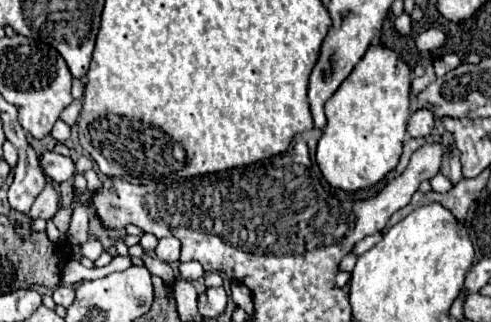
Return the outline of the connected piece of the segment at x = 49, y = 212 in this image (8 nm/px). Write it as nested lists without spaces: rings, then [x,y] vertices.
[[[47,182],[43,192],[33,202],[27,216],[29,218],[45,218],[45,220],[49,220],[49,218],[53,218],[57,214],[57,210],[59,210],[59,194],[57,194],[55,186],[51,182]]]

